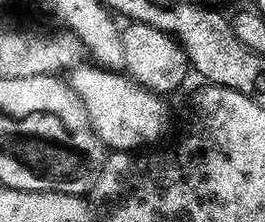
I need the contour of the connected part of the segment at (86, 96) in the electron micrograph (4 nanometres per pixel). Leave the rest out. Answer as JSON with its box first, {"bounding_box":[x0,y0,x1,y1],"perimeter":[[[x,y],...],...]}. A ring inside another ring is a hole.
{"bounding_box":[70,63,167,151],"perimeter":[[[84,63],[70,70],[71,90],[83,100],[91,126],[103,144],[115,151],[135,151],[150,146],[167,125],[167,105],[162,96],[132,81],[130,76]]]}

